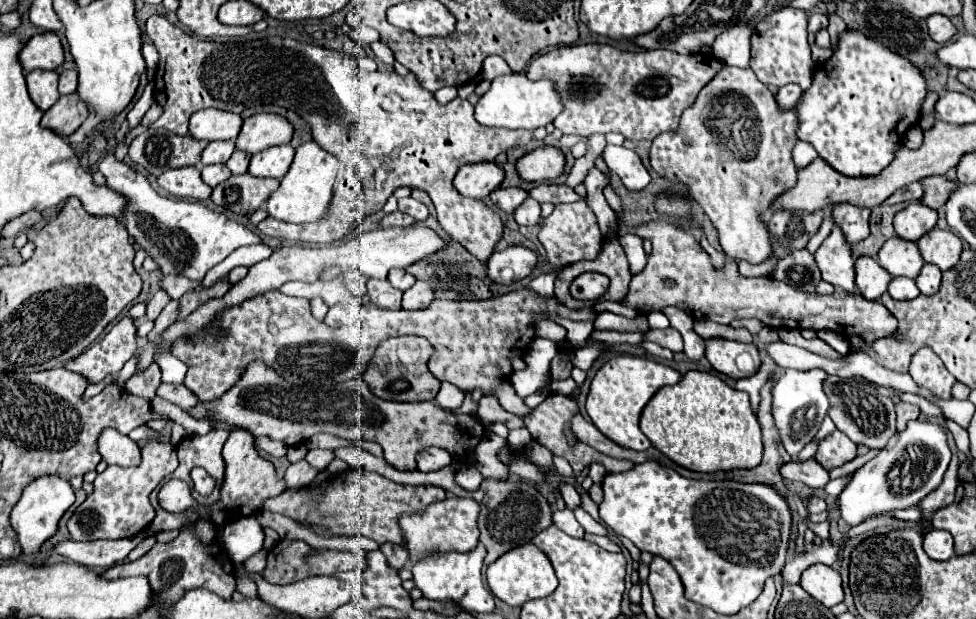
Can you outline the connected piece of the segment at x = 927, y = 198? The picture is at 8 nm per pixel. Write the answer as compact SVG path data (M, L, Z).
M950 175L926 177L920 183L924 185L922 203L930 209L940 209L948 201L948 197L952 195L952 189L956 189L956 181Z

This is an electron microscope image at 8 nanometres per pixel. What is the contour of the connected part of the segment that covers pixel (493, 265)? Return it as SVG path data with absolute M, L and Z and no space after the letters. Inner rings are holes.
M510 245L502 251L494 251L486 263L488 275L492 281L510 285L532 273L538 263L538 255L522 245Z

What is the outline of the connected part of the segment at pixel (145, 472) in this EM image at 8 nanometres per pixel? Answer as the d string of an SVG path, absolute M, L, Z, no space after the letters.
M152 439L142 447L142 461L136 467L118 467L108 465L102 473L98 473L94 481L94 491L86 497L86 501L74 511L68 519L68 531L74 541L94 541L94 539L122 539L134 537L148 529L154 517L154 509L150 505L152 489L168 477L178 467L176 447L168 441Z

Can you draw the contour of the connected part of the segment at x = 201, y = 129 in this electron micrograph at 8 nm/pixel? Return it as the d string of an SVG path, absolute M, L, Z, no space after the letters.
M202 109L190 117L190 135L204 141L236 139L242 129L242 117L220 109Z

